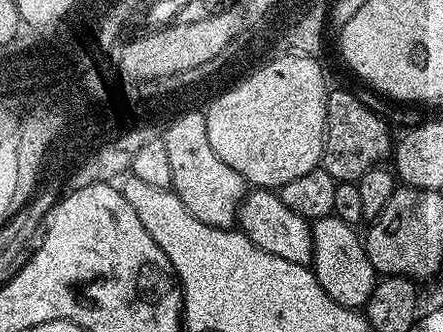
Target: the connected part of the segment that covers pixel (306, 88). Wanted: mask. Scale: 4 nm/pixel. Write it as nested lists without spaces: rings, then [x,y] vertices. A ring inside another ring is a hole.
[[[309,57],[307,60],[282,60],[278,64],[265,69],[265,72],[258,73],[251,81],[246,81],[241,88],[234,89],[234,92],[221,96],[215,101],[210,101],[205,106],[206,126],[208,127],[208,143],[212,147],[212,151],[216,151],[216,155],[220,155],[220,159],[224,159],[224,163],[228,163],[228,167],[232,167],[232,171],[240,171],[240,175],[251,186],[259,189],[269,189],[271,191],[281,190],[284,183],[292,183],[292,179],[296,179],[299,175],[308,175],[308,171],[319,168],[322,160],[322,144],[326,142],[326,98],[328,96],[328,84],[326,85],[326,77],[322,74],[322,69],[318,66],[319,62],[315,58]]]

